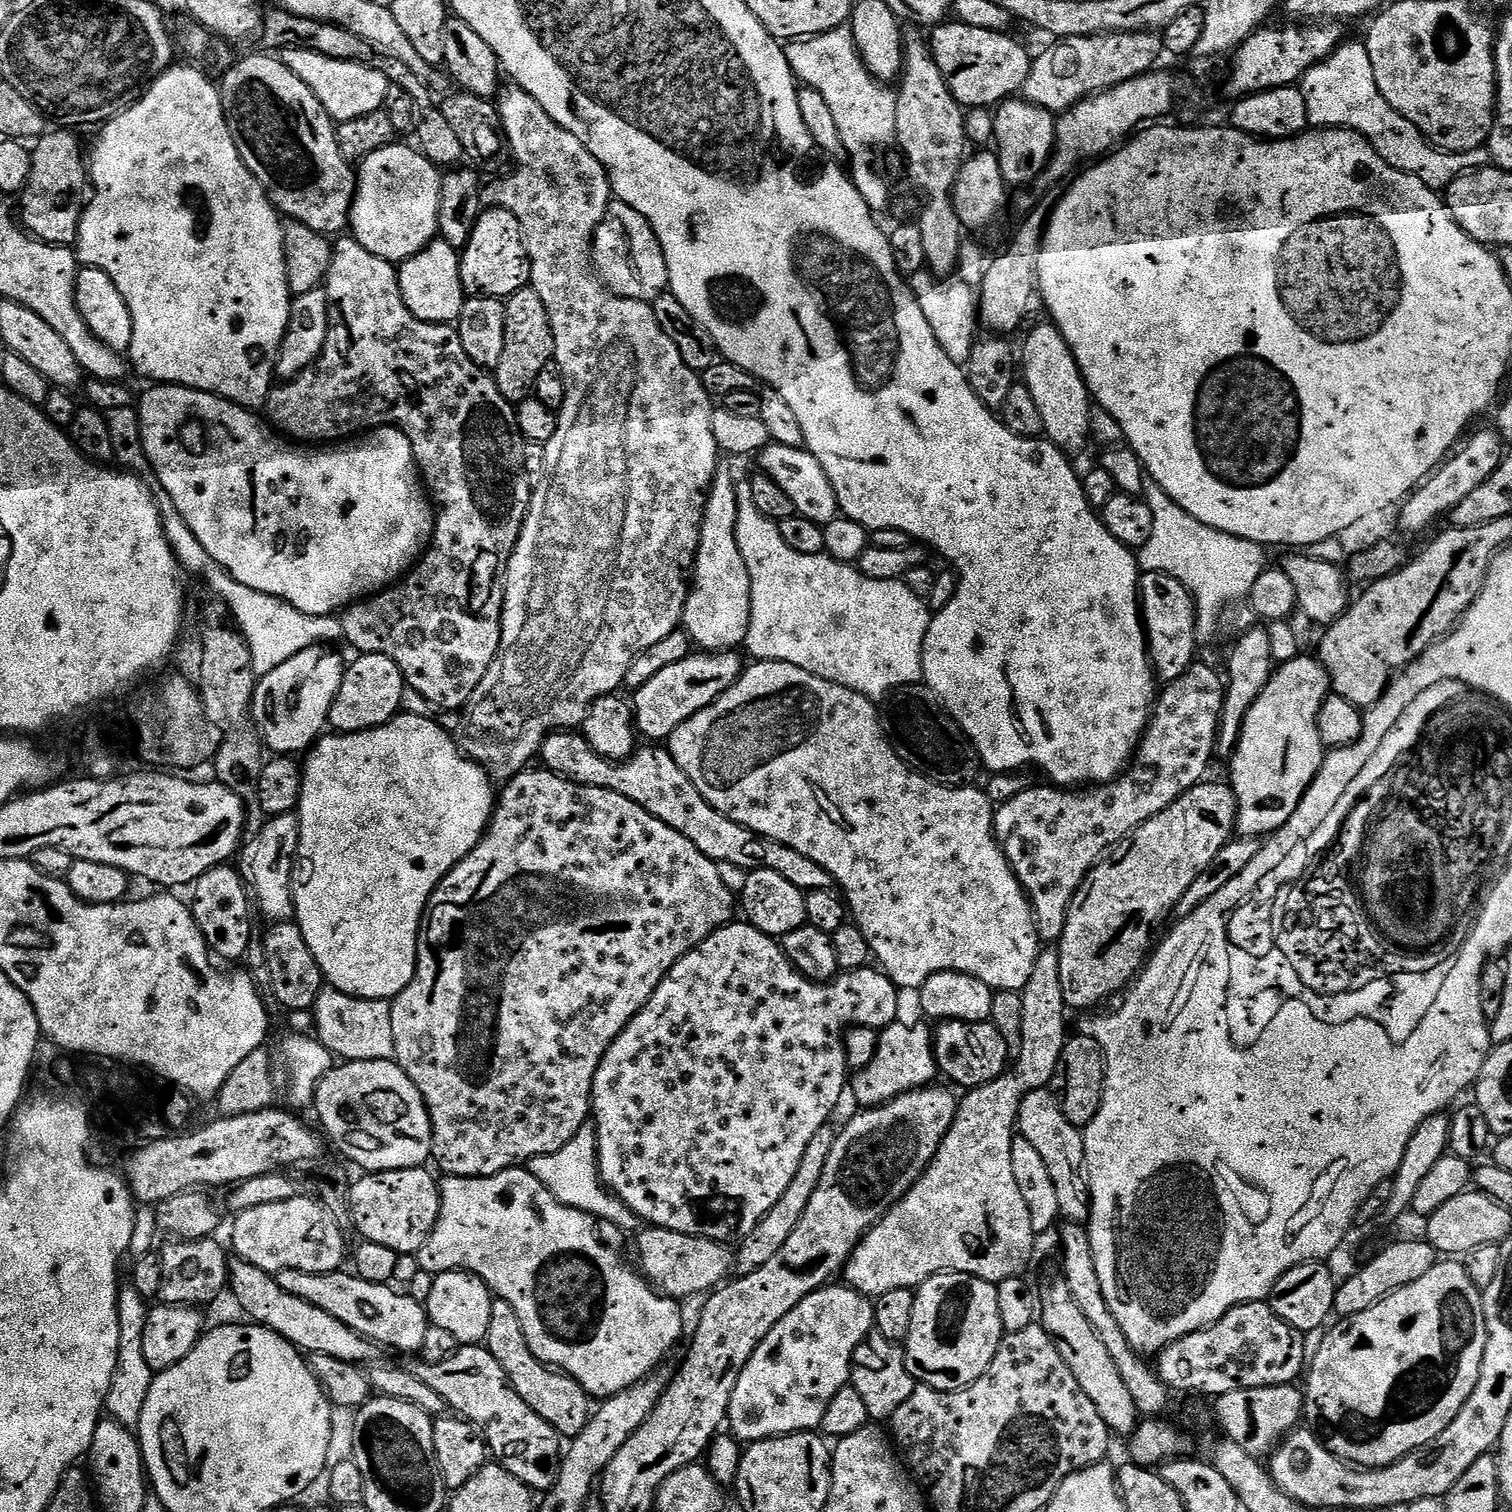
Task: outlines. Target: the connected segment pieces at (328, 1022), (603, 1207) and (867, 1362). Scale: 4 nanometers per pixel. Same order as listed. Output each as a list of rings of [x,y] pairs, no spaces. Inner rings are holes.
[[[326,986],[320,992],[312,1010],[313,1021],[317,1039],[328,1051],[338,1054],[339,1059],[349,1060],[389,1060],[396,1055],[396,1043],[394,1042],[393,1016],[391,1003],[387,1000],[364,999],[353,996],[340,989]]]
[[[591,1123],[580,1127],[578,1134],[549,1156],[539,1157],[531,1165],[531,1172],[540,1179],[549,1190],[562,1202],[571,1208],[577,1208],[588,1212],[592,1216],[598,1216],[601,1220],[611,1220],[617,1226],[624,1226],[630,1219],[627,1206],[620,1201],[619,1196],[613,1194],[600,1179],[600,1170],[596,1159],[596,1130]]]
[[[873,1330],[854,1354],[850,1384],[858,1390],[858,1394],[862,1394],[869,1417],[876,1422],[888,1422],[891,1421],[894,1410],[898,1410],[898,1406],[902,1406],[902,1402],[914,1394],[918,1381],[908,1369],[905,1349],[897,1341],[887,1340],[883,1334]]]

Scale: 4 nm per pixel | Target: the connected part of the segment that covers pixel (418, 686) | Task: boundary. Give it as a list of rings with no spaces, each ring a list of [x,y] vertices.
[[[353,226],[341,231],[335,241],[330,275],[334,290],[334,306],[331,308],[329,334],[326,342],[320,347],[320,351],[304,364],[303,370],[297,376],[287,382],[277,383],[273,387],[266,401],[268,416],[277,424],[275,427],[285,437],[297,436],[300,439],[297,441],[300,442],[340,442],[345,438],[355,437],[361,430],[381,427],[385,423],[384,416],[393,416],[396,419],[393,420],[395,427],[402,428],[408,433],[422,479],[438,505],[436,531],[430,547],[403,579],[351,605],[343,613],[342,620],[346,625],[346,640],[349,640],[354,647],[360,648],[356,650],[361,653],[381,652],[394,658],[397,666],[404,671],[404,679],[411,691],[413,688],[414,691],[421,692],[430,703],[437,704],[440,708],[463,709],[468,699],[474,694],[478,682],[482,682],[482,678],[490,670],[494,658],[500,652],[500,619],[504,613],[504,573],[508,570],[512,551],[516,549],[518,538],[529,519],[528,507],[532,504],[532,480],[528,477],[528,447],[530,444],[525,439],[523,430],[520,429],[517,405],[502,394],[502,390],[496,384],[495,375],[489,371],[490,365],[482,362],[478,354],[474,354],[470,346],[470,334],[467,327],[460,322],[449,323],[447,325],[448,336],[444,336],[445,321],[436,320],[417,307],[408,289],[408,266],[405,257],[379,244],[363,227]]]

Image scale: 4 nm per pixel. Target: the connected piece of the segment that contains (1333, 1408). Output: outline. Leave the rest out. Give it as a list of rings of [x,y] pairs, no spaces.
[[[1441,1259],[1427,1274],[1422,1274],[1422,1278],[1418,1278],[1418,1282],[1410,1282],[1410,1286],[1402,1286],[1398,1290],[1394,1290],[1386,1298],[1382,1298],[1377,1304],[1370,1306],[1370,1310],[1362,1310],[1362,1314],[1354,1314],[1347,1322],[1336,1323],[1340,1324],[1334,1325],[1335,1323],[1333,1323],[1327,1329],[1328,1337],[1321,1342],[1316,1357],[1313,1360],[1311,1357],[1310,1371],[1307,1373],[1307,1376],[1309,1375],[1308,1385],[1303,1385],[1302,1388],[1303,1419],[1316,1424],[1312,1426],[1334,1455],[1361,1468],[1385,1468],[1398,1462],[1406,1454],[1418,1450],[1418,1446],[1426,1446],[1426,1442],[1438,1438],[1438,1434],[1442,1434],[1442,1430],[1446,1430],[1446,1426],[1450,1426],[1450,1422],[1454,1422],[1454,1418],[1458,1418],[1458,1410],[1462,1410],[1462,1406],[1466,1406],[1466,1398],[1470,1398],[1470,1394],[1478,1382],[1488,1337],[1482,1289],[1474,1284],[1459,1259]]]

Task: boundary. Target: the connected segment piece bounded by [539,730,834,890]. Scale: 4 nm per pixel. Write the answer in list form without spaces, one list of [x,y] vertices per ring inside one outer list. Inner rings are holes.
[[[557,730],[546,737],[540,746],[539,759],[550,772],[558,772],[579,782],[599,788],[612,788],[631,800],[637,800],[648,811],[659,816],[671,828],[677,828],[698,845],[714,861],[725,865],[737,864],[743,870],[769,868],[778,870],[799,888],[832,888],[834,881],[828,871],[798,850],[778,840],[757,836],[749,828],[724,816],[706,800],[696,788],[695,782],[664,746],[637,747],[627,760],[613,762],[600,755],[584,735],[576,730]],[[544,760],[544,761],[543,761]],[[725,860],[725,861],[724,861]]]

